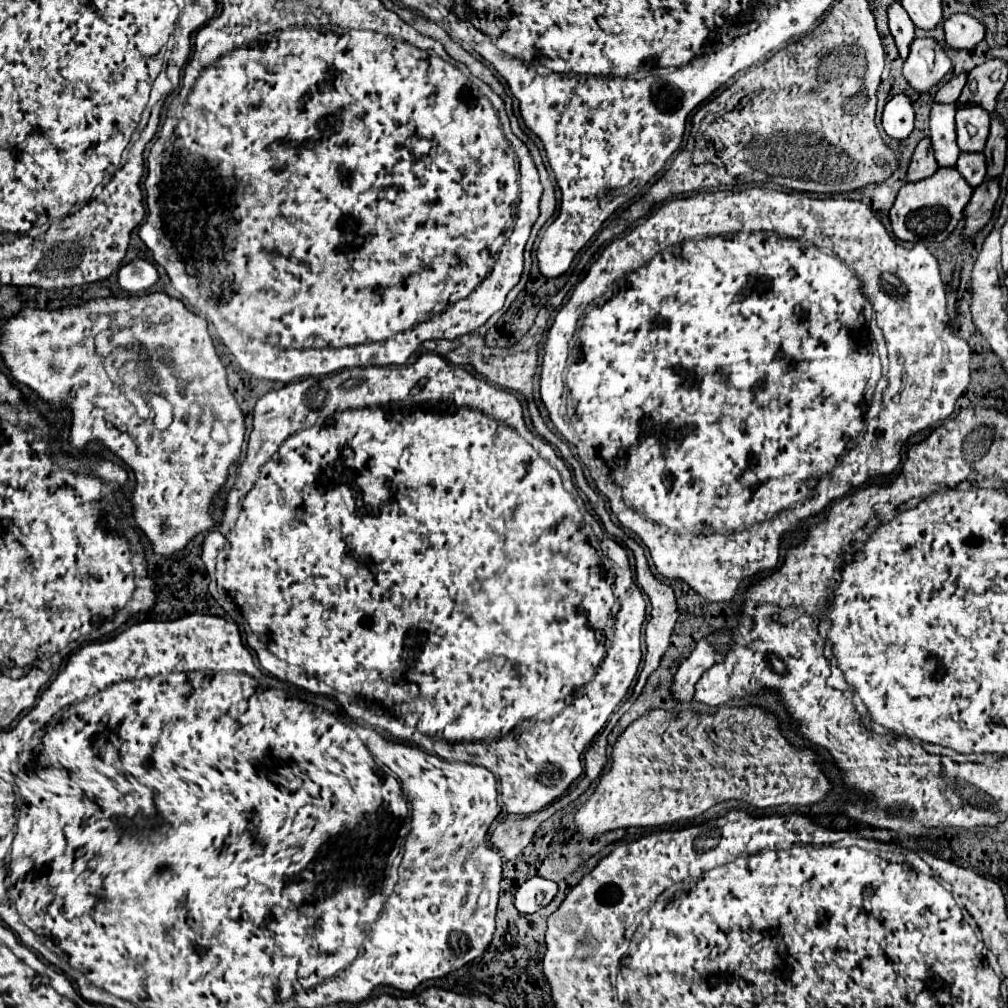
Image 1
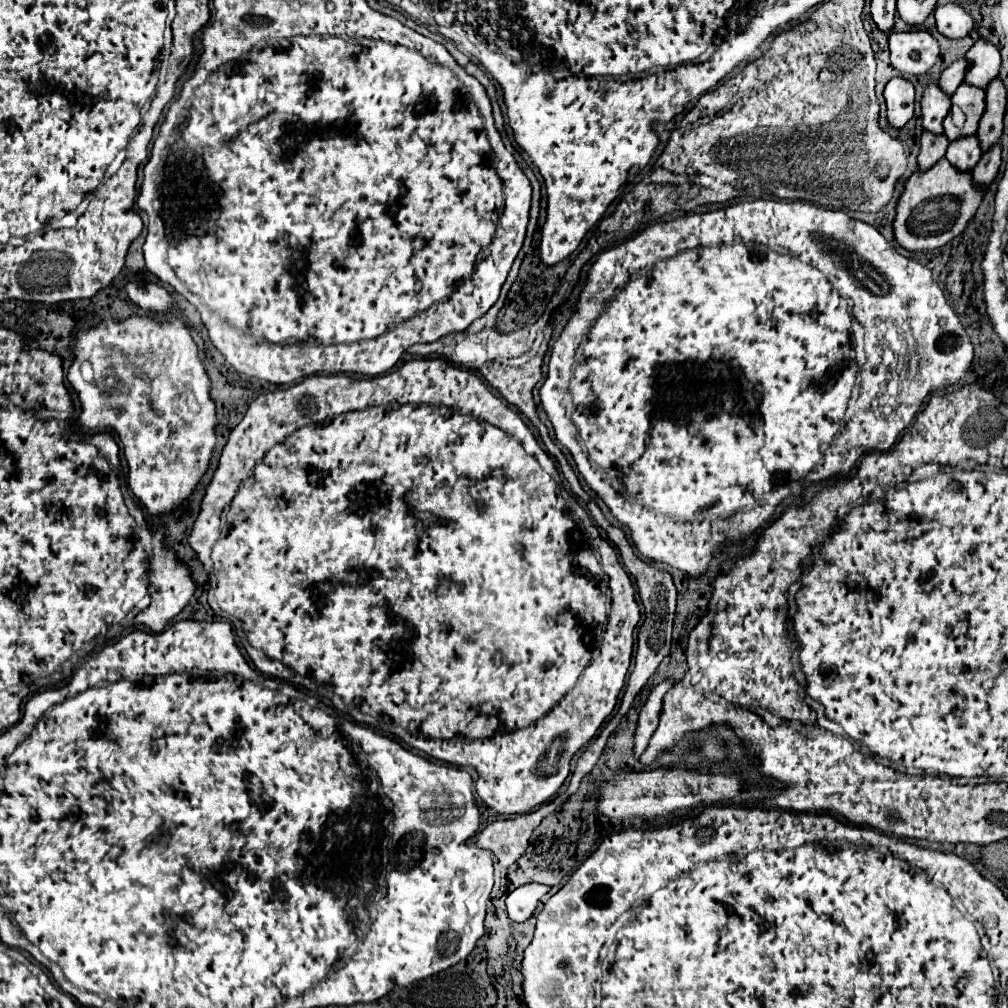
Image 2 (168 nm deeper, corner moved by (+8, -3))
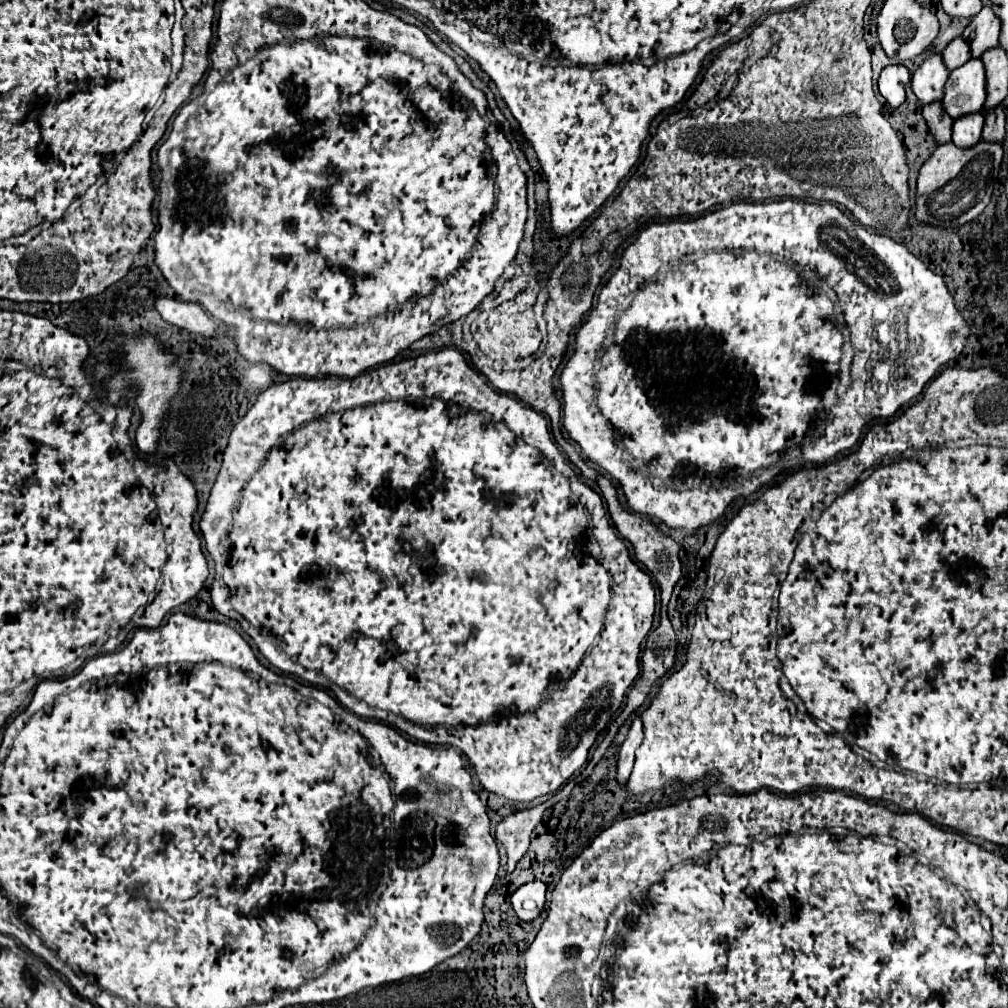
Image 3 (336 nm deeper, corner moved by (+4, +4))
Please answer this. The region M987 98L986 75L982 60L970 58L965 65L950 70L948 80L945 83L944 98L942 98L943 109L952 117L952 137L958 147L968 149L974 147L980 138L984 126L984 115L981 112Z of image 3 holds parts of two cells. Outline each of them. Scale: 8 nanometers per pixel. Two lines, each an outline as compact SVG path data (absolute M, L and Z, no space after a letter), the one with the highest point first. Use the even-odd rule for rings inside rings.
M970 58L965 65L950 70L941 101L943 109L953 120L981 112L986 98L986 75L982 60Z
M982 112L954 119L952 122L951 142L954 142L954 144L963 149L974 147L982 138L983 126L984 115Z

